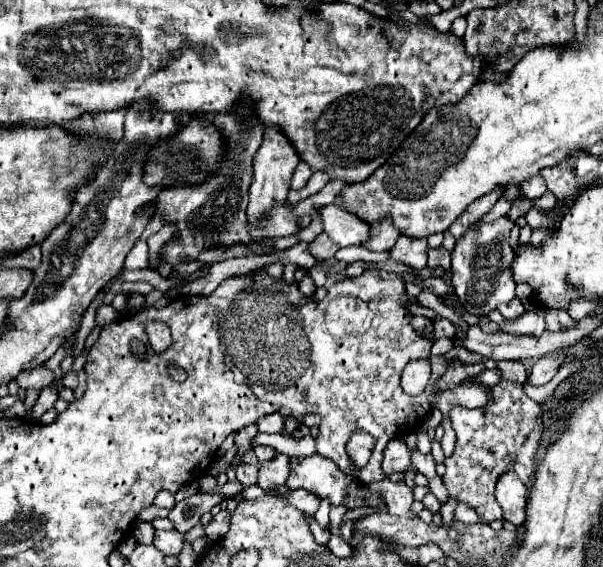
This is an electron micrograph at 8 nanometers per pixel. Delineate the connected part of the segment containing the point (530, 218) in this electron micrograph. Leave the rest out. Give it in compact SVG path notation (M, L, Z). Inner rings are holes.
M532 207L532 209L526 213L526 221L528 221L528 225L530 225L532 229L534 229L534 227L542 227L542 225L548 225L550 229L554 229L554 227L558 227L558 221L560 221L560 219L556 219L556 221L550 225L548 219L544 217L544 211Z

